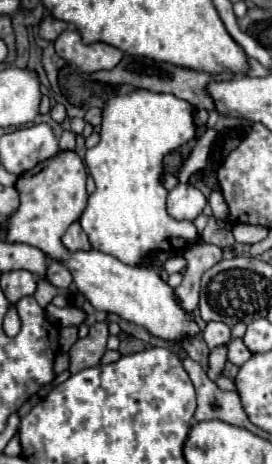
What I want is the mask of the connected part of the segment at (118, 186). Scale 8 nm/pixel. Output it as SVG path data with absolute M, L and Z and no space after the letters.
M134 91L130 95L114 95L104 107L104 121L100 131L100 143L86 151L84 163L96 181L96 191L88 197L88 205L80 217L80 225L86 231L92 247L102 253L112 253L126 265L138 265L150 251L182 251L198 241L198 231L192 221L176 221L166 213L166 189L160 183L162 159L172 149L194 139L192 105L152 91Z

